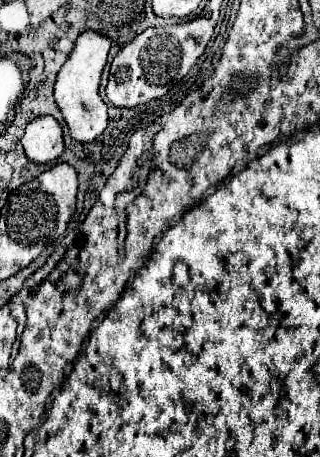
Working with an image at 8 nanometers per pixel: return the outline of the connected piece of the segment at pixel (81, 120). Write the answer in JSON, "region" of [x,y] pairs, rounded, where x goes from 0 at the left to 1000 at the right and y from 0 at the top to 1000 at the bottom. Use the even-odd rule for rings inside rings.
{"region":[[[266,68],[234,90],[234,107],[191,147],[172,177],[172,225],[197,247],[197,260],[216,278],[222,300],[241,313],[297,309],[334,278],[334,230],[309,212],[309,173],[322,147],[334,138],[334,116],[347,107],[347,90],[328,77],[297,68]]]}

